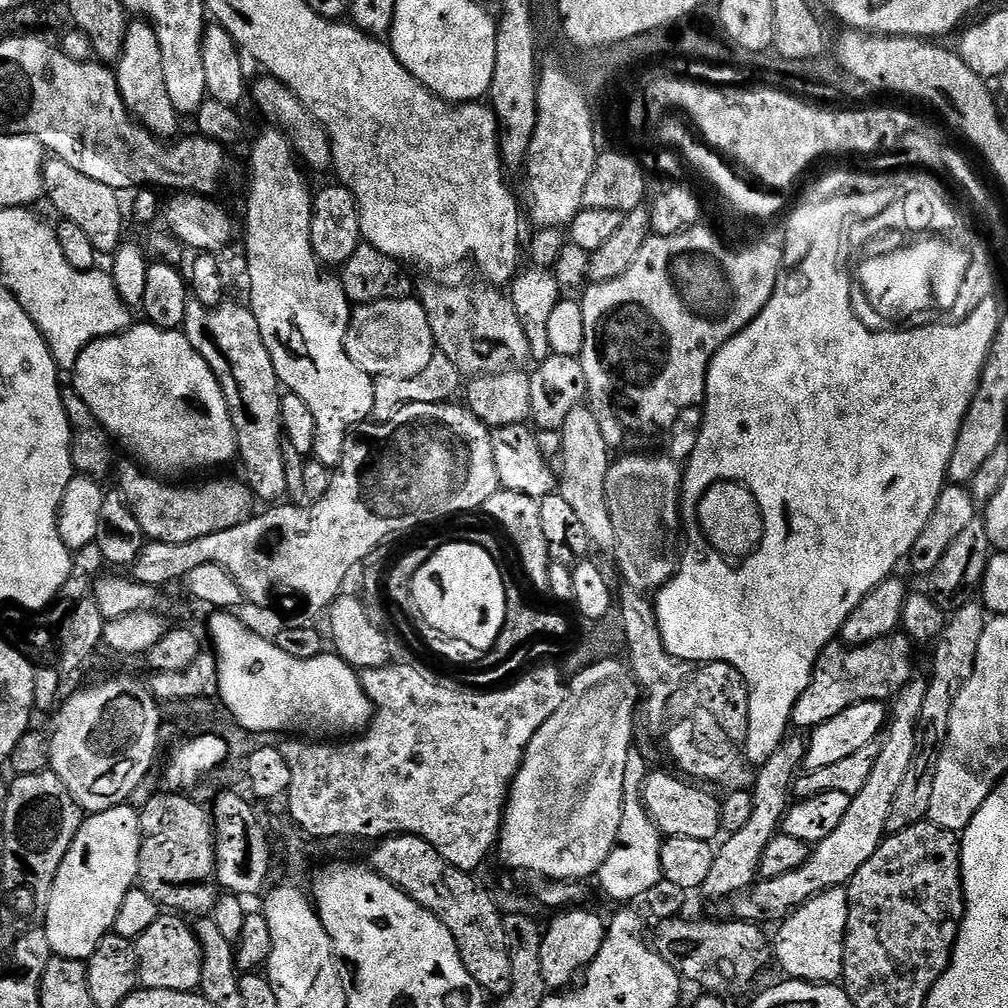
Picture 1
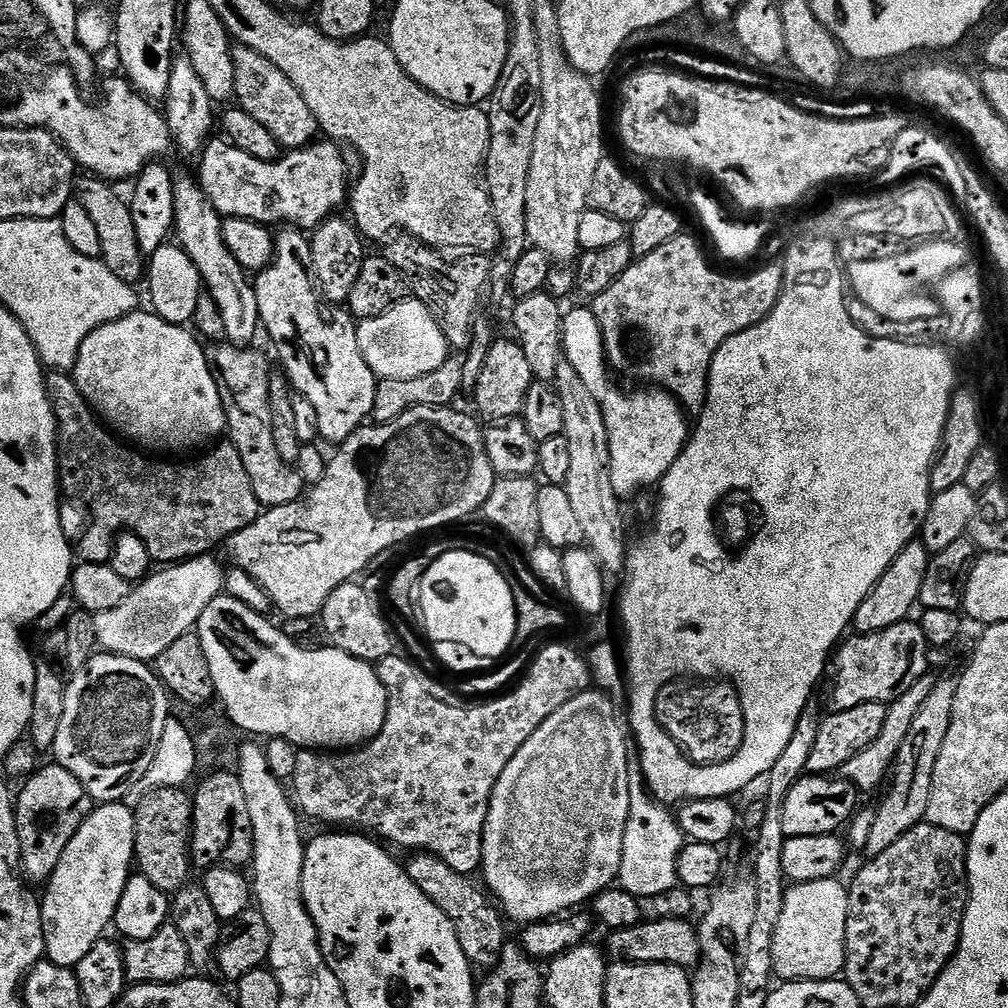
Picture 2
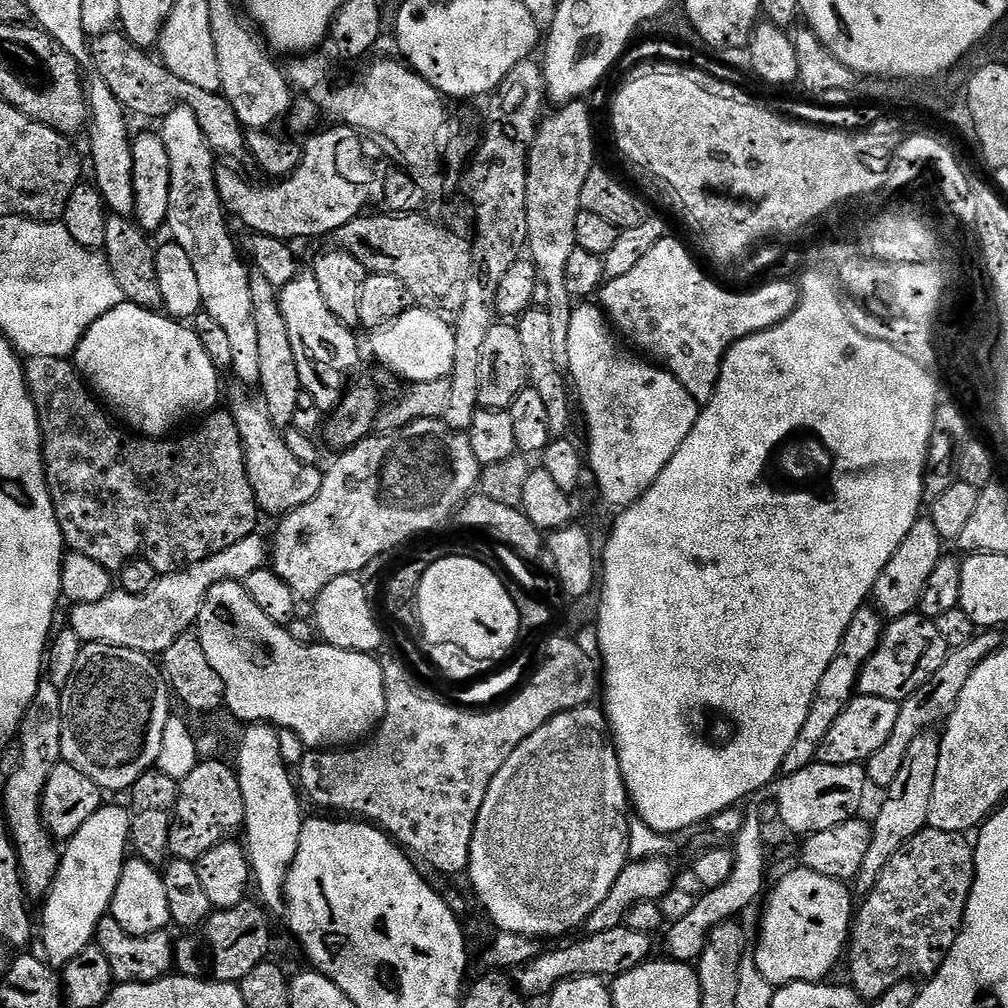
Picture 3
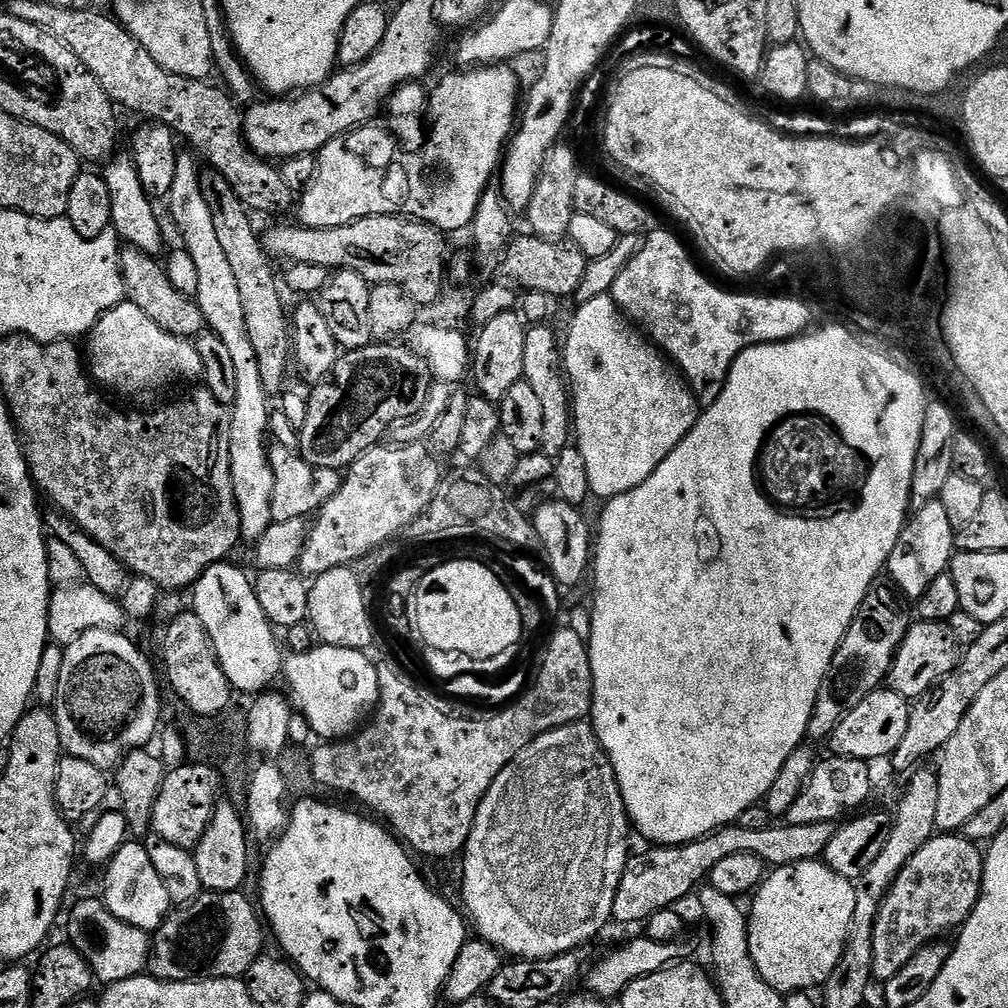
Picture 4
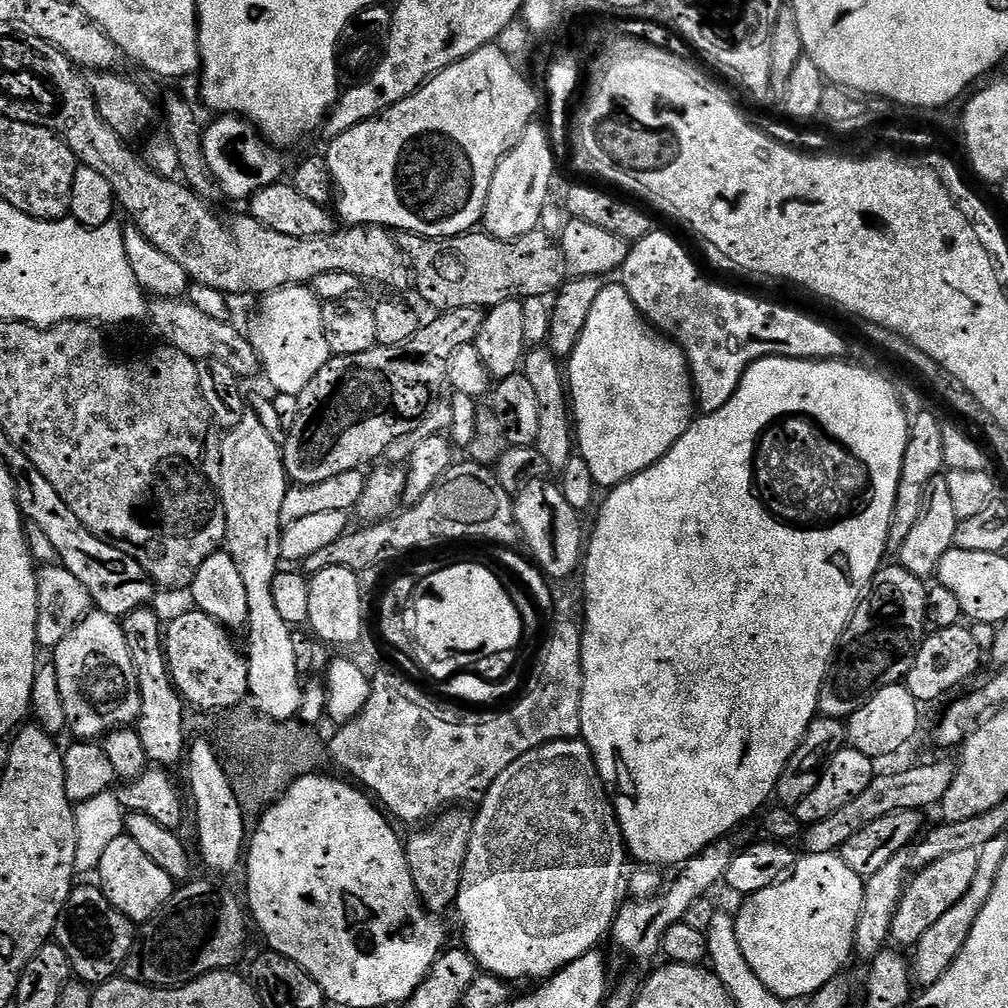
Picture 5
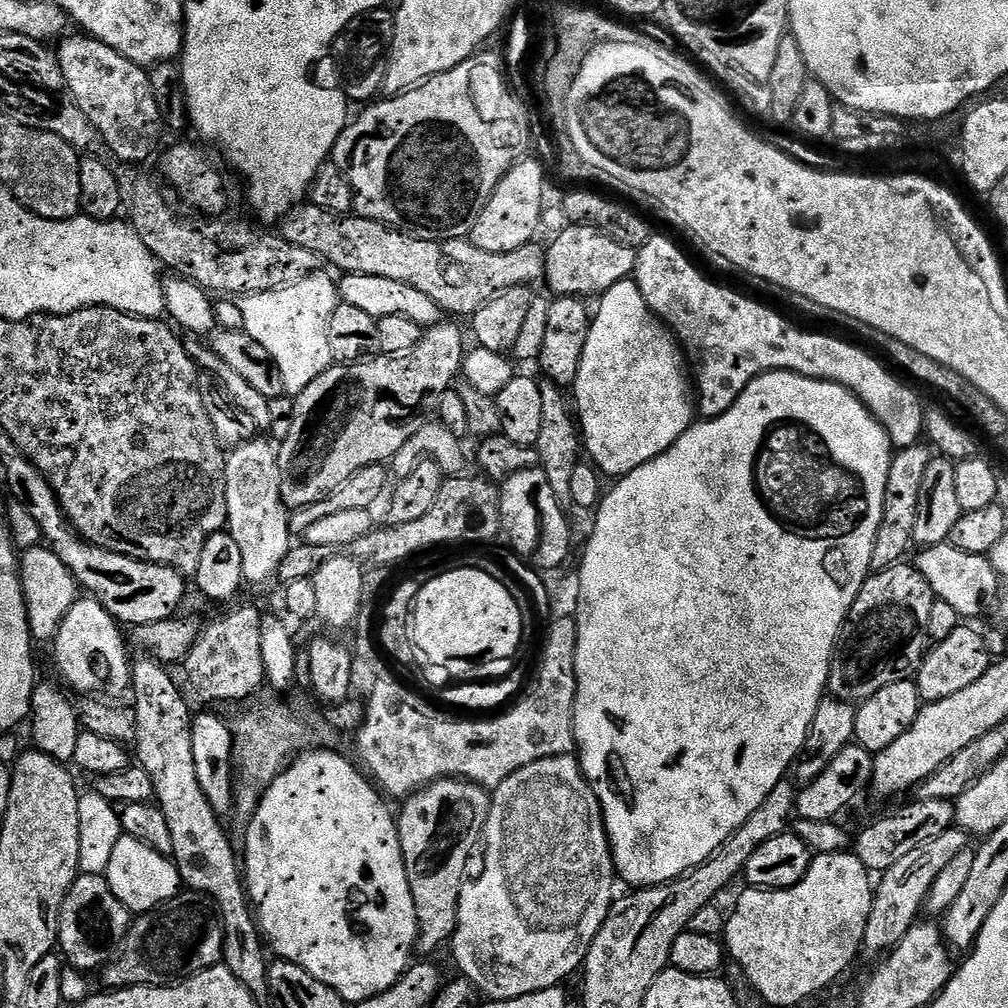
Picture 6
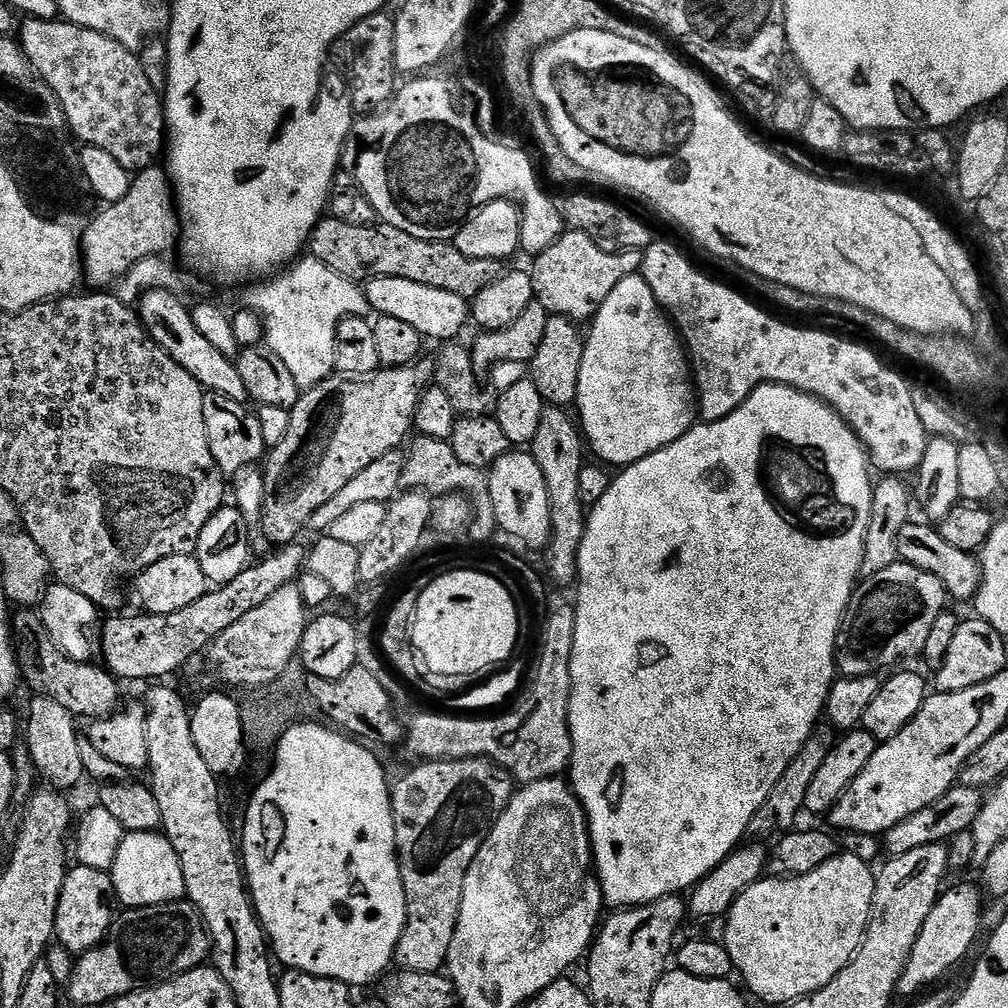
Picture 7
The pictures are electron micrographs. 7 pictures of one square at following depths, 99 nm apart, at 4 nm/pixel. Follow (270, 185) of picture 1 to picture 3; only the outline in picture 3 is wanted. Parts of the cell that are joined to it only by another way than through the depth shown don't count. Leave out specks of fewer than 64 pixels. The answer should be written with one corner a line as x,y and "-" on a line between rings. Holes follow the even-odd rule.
301,271
285,288
279,289
279,293
280,313
286,318
286,330
290,330
290,346
294,349
294,362
298,362
301,389
308,392
320,408
331,410
344,399
348,372
360,364
357,333
330,314
330,306
326,306
312,271

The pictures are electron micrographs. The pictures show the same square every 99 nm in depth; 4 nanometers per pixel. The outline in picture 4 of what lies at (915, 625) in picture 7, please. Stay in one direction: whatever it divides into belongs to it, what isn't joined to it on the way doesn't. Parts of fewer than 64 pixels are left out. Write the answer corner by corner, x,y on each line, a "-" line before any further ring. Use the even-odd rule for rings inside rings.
877,578
870,590
866,590
866,598
862,598
852,625
848,627
847,634
834,654
830,670
822,682
822,690
818,690
814,710
810,714
807,734
809,741
827,741
836,729
836,723
850,714
850,710
854,710
854,706
858,706
862,698
866,698
887,681
896,652
902,646
910,627
907,606
909,607
906,597
890,578

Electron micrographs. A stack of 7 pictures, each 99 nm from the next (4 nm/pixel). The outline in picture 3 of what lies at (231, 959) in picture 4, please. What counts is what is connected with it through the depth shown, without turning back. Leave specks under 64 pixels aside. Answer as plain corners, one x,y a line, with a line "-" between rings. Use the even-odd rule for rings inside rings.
245,902
233,908
221,908
200,925
193,928
181,940
174,944
174,968
179,975
189,976
195,980
217,980
223,984
234,984
246,978
254,966
269,959
268,947
272,944
272,928
268,925
269,913
259,903

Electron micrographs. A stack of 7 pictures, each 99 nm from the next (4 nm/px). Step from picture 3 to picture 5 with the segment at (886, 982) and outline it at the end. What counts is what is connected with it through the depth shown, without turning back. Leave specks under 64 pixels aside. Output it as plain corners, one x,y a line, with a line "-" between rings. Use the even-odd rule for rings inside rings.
957,850
955,854
946,854
946,858
938,858
938,862
930,862
925,868
919,869
909,879
894,914
891,943
901,944
896,945
901,949
915,946
922,934
926,934
926,930
930,930
930,926
934,926
934,922
938,922
938,918
950,910
950,906
955,906
968,893
974,882
974,873
978,870
979,857
977,850

